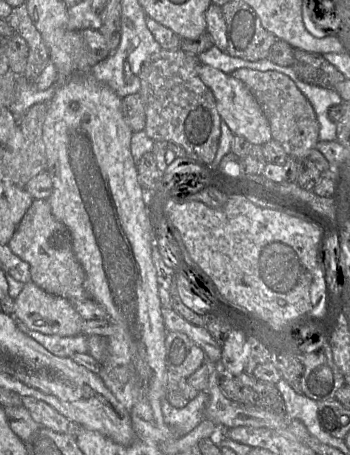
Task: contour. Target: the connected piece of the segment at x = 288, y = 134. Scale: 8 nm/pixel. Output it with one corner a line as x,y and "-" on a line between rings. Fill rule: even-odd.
239,68
230,75
240,80
252,93
269,121
272,139
281,144
287,156
299,159
308,157
319,141
319,123
308,99
286,75
277,71
257,71

